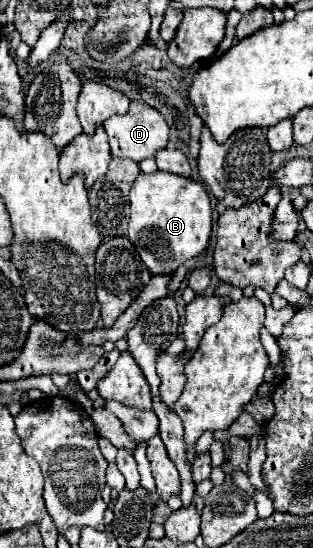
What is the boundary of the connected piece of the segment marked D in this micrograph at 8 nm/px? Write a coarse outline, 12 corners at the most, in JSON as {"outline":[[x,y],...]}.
{"outline":[[132,101],[102,125],[114,157],[140,163],[168,143],[154,107]]}

